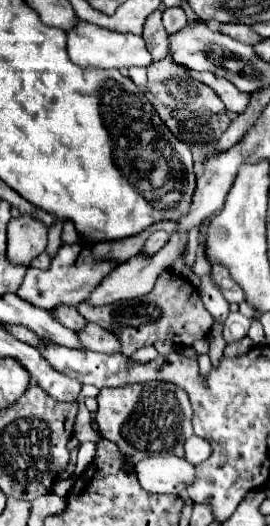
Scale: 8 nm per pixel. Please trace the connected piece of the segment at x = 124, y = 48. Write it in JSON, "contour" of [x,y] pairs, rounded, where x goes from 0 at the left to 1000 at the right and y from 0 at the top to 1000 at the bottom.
{"contour":[[[293,38],[293,53],[278,61],[248,61],[248,95],[256,110],[270,122],[300,129],[374,129],[374,133],[448,133],[448,129],[485,129],[485,125],[552,125],[559,122],[559,103],[537,91],[530,68],[507,65],[448,65],[419,61],[396,53],[367,53],[352,46],[330,46],[315,38]]]}

